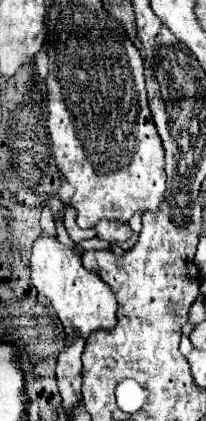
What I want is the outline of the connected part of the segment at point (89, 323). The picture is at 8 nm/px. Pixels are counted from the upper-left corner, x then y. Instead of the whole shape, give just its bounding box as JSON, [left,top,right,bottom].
[31,230,117,344]

